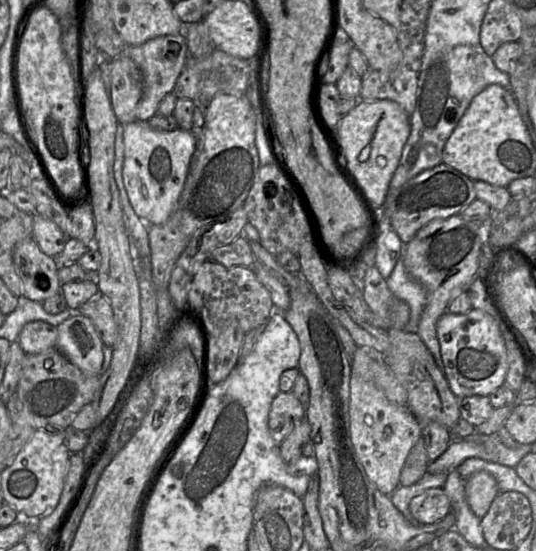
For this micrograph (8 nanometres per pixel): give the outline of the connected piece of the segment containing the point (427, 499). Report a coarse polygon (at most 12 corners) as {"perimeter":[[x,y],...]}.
{"perimeter":[[430,488],[409,504],[420,524],[434,524],[452,510],[442,488]]}

